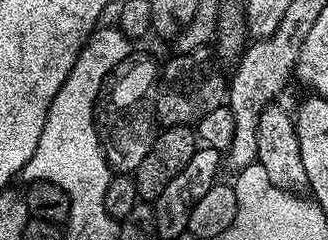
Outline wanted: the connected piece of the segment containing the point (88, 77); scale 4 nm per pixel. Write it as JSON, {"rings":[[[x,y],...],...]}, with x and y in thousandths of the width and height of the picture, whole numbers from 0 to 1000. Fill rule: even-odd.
{"rings":[[[305,108],[280,133],[210,325],[198,333],[198,358],[186,358],[174,408],[162,417],[162,442],[149,450],[137,542],[125,542],[125,592],[113,592],[101,658],[76,675],[67,746],[107,750],[95,758],[152,775],[159,788],[183,783],[204,850],[220,833],[229,833],[229,850],[320,850],[320,800],[290,800],[290,733],[338,750],[345,704],[329,683],[314,600],[302,588],[290,429],[302,417],[302,379],[326,338],[326,313],[396,242],[405,213],[399,183],[402,154],[378,142],[360,108]],[[265,717],[277,717],[277,750],[265,750]],[[265,800],[277,800],[277,833],[265,833]]]}

